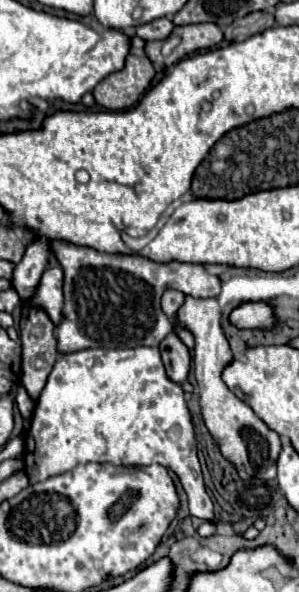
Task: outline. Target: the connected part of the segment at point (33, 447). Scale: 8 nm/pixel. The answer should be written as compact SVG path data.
M134 347L134 349L82 349L58 357L44 391L36 403L30 429L24 439L24 473L30 483L46 481L54 475L62 475L88 461L112 463L112 465L152 465L158 463L174 471L188 493L190 515L200 519L214 519L212 501L204 489L200 461L196 453L194 427L184 391L178 383L170 381L164 373L158 347Z

